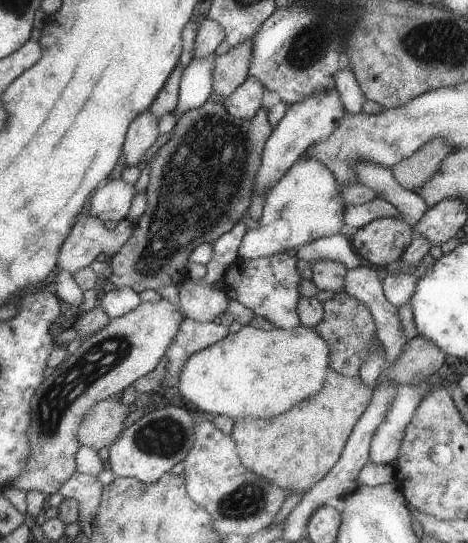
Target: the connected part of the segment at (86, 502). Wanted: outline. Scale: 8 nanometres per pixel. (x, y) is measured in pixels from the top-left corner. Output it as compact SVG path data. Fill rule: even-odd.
M76 471L57 492L63 498L76 500L80 518L91 524L89 518L96 516L102 488L102 484L96 480L96 475L84 475Z

